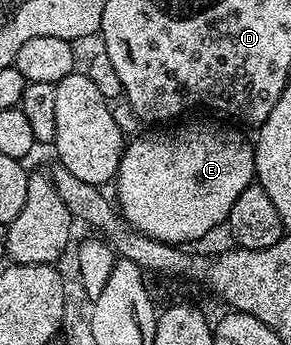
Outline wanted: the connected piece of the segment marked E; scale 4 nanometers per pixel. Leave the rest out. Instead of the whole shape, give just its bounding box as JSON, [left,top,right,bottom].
[113,122,256,244]

